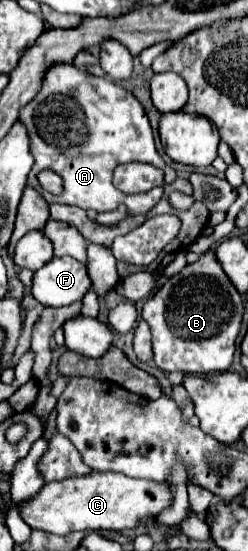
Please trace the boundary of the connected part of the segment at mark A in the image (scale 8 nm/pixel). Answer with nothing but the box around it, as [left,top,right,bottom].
[20,64,176,214]

